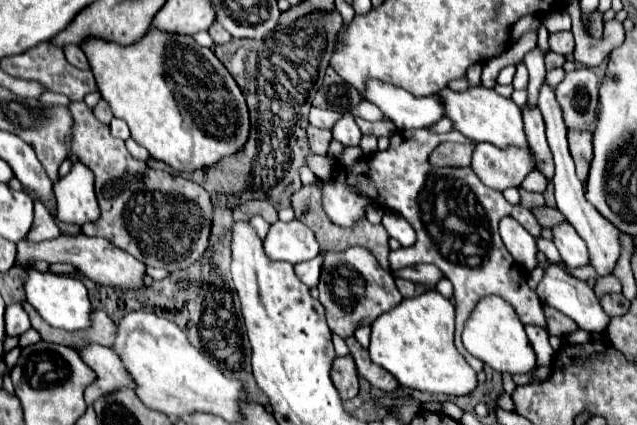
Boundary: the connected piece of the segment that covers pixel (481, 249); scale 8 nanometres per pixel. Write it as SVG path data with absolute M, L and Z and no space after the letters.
M418 128L418 130L396 130L390 136L390 148L384 152L376 152L372 158L360 158L354 162L354 166L338 166L334 170L334 176L330 178L320 178L322 182L322 208L328 214L328 218L338 224L338 226L356 226L360 220L366 218L366 208L372 204L384 206L388 210L394 210L398 214L402 214L412 228L416 230L418 238L414 242L414 246L410 248L398 248L390 252L390 270L402 270L408 266L416 266L416 264L434 264L438 266L444 276L454 284L454 292L456 292L456 348L458 352L464 350L460 334L462 328L466 324L466 320L470 318L472 310L476 308L476 304L486 298L486 296L500 296L506 302L512 304L512 308L516 310L518 318L522 324L538 324L538 326L546 326L544 324L544 316L542 316L542 302L538 300L536 292L528 288L526 284L526 272L514 262L514 258L510 256L510 252L506 250L500 234L498 234L498 222L504 216L512 216L514 220L518 220L532 236L540 236L540 224L536 222L536 218L532 216L530 210L526 210L520 204L510 204L502 192L492 190L488 186L482 184L482 180L474 174L474 170L470 166L466 168L440 168L440 166L432 166L430 164L430 138L452 138L452 134L434 134L430 132L430 128Z

